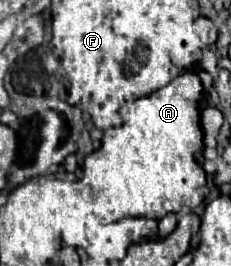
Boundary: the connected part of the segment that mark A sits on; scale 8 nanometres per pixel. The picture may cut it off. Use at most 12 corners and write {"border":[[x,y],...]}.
{"border":[[195,73],[123,105],[43,199],[69,247],[207,195]]}

